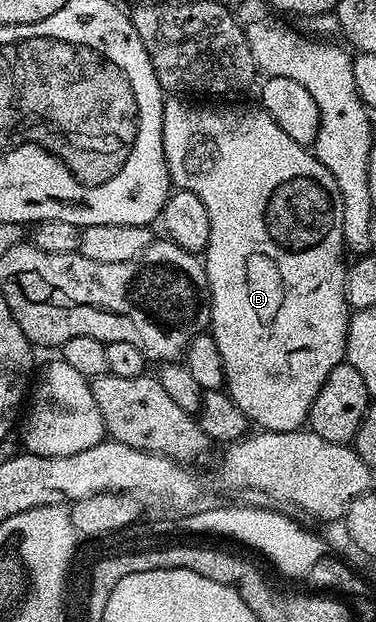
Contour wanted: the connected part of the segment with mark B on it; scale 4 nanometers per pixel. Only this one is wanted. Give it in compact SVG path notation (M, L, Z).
M168 96L164 100L162 120L162 144L168 165L171 185L177 190L189 190L206 204L210 212L210 240L202 255L204 271L208 277L210 295L210 333L218 352L222 352L224 365L224 386L229 398L242 408L249 423L260 430L290 432L301 429L308 421L308 410L314 404L314 396L326 384L326 376L334 372L339 362L345 361L344 349L348 339L350 307L344 295L346 273L346 249L342 228L342 196L338 183L331 172L316 159L311 149L298 145L259 105L253 106L195 106L195 101L184 96Z

